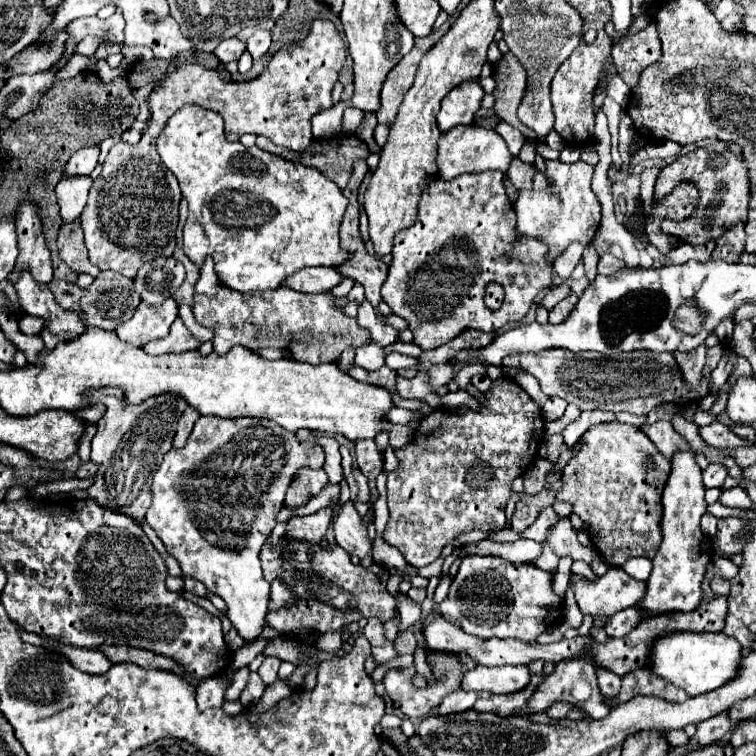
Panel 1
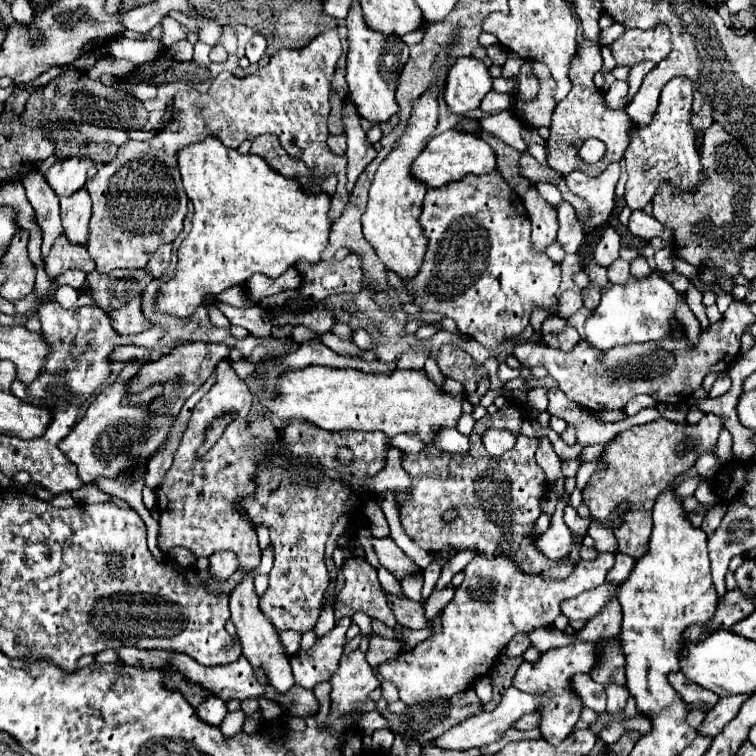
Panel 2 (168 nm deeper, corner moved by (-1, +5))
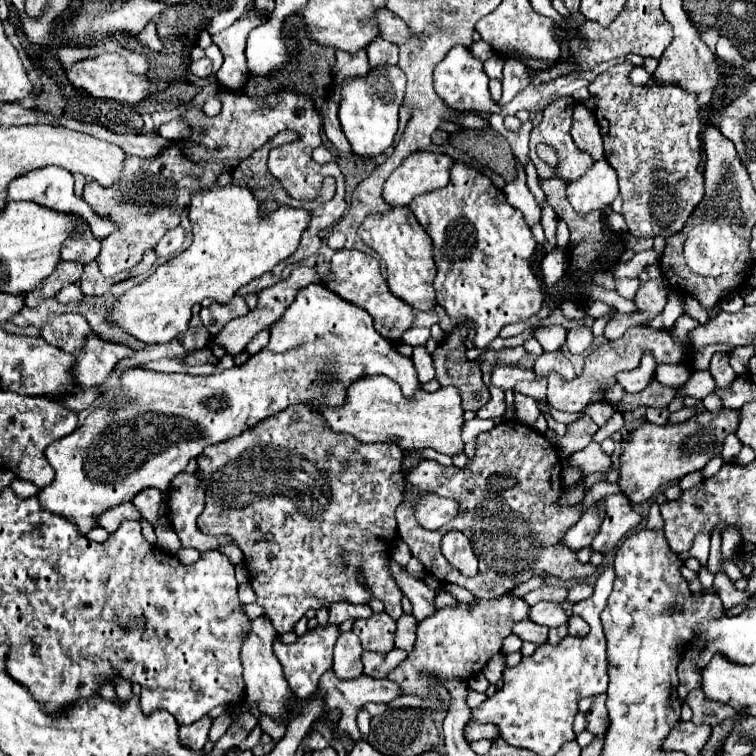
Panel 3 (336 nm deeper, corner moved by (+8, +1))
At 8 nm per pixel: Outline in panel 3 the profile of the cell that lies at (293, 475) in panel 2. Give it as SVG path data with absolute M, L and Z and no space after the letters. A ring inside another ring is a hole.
M295 404L263 420L251 432L215 444L199 456L197 470L203 474L207 500L197 526L203 534L229 534L235 538L245 554L257 604L265 610L265 618L271 620L277 634L291 632L309 608L317 610L323 602L349 600L361 604L375 596L385 604L391 618L397 620L403 614L401 590L385 568L397 536L395 510L403 500L401 458L403 452L395 444L363 444L347 434L331 432L321 416L305 404ZM345 552L349 552L349 558L343 556ZM359 566L365 572L369 590L355 578Z

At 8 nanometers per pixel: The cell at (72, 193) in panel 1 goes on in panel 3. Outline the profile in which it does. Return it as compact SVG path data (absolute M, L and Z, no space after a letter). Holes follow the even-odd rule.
M91 230L87 232L75 232L75 236L67 238L67 244L61 248L61 260L75 260L81 264L87 264L97 258L99 254L99 240L93 236Z

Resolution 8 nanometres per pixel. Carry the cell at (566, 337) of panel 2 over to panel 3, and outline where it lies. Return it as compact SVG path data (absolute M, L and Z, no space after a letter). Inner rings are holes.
M561 350L543 352L541 356L537 356L533 370L535 370L537 378L547 376L549 372L559 372L563 378L573 378L575 376L573 364L569 362L569 358L565 358L565 354Z

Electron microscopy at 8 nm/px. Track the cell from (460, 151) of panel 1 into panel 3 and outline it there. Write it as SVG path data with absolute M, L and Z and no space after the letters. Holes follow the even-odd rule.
M415 152L387 178L383 198L391 206L407 206L415 196L447 186L451 164L455 158L443 152Z

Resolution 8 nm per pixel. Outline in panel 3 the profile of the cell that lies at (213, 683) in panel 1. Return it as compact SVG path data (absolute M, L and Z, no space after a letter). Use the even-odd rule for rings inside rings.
M203 716L199 722L195 724L183 724L179 728L179 738L185 746L193 748L193 750L199 750L205 746L205 742L209 740L209 728L211 728L211 716Z

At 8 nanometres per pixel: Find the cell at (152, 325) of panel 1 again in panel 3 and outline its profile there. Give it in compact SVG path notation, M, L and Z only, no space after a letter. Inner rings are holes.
M69 284L61 292L55 294L55 300L59 304L81 304L83 302L83 294L81 294L81 288L77 284Z

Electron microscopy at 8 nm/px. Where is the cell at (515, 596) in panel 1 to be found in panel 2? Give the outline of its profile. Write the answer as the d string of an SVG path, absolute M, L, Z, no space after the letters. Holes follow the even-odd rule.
M600 552L592 562L580 562L572 576L566 580L546 580L544 576L524 576L512 568L512 560L504 560L504 556L496 556L496 560L484 560L484 556L476 556L464 568L464 582L456 588L452 602L442 610L442 630L440 634L430 636L428 640L420 642L412 652L400 656L398 660L388 660L380 666L380 674L384 680L390 680L398 686L400 700L404 704L428 702L428 700L450 699L454 695L472 688L472 684L482 676L488 675L494 667L496 658L502 654L506 644L518 632L530 632L534 628L550 626L556 616L560 616L560 600L574 598L586 590L594 590L606 582L608 568L614 564L614 554Z

